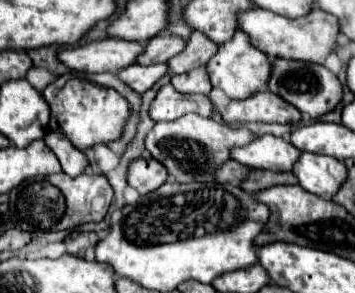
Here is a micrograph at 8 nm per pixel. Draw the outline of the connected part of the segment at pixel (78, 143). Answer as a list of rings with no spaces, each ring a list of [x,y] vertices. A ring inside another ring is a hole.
[[[70,72],[48,84],[42,96],[50,106],[50,120],[56,124],[56,130],[62,132],[80,150],[116,140],[122,134],[122,126],[130,114],[128,102],[116,90],[76,78]]]

